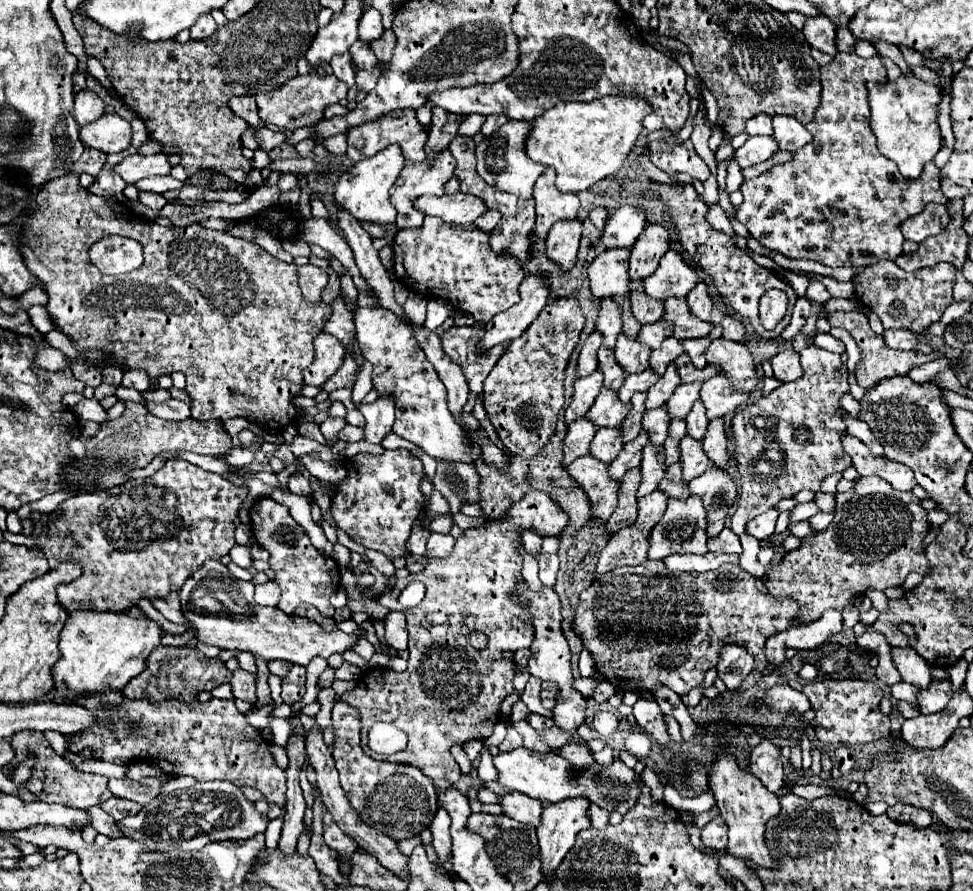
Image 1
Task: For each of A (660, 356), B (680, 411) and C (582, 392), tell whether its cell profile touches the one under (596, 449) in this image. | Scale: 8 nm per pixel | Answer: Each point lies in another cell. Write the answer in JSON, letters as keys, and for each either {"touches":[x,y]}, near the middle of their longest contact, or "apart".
{"A":"apart","B":"apart","C":"apart"}

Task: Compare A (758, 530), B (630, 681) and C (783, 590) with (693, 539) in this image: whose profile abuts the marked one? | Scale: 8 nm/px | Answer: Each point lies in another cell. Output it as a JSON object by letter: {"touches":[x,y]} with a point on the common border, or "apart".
{"A":"apart","B":{"touches":[655,559]},"C":"apart"}

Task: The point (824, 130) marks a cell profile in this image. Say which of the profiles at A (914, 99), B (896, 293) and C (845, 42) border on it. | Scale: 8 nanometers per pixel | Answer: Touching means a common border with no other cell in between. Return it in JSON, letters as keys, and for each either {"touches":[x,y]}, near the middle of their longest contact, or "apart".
{"A":{"touches":[876,136]},"B":{"touches":[880,259]},"C":{"touches":[846,51]}}

